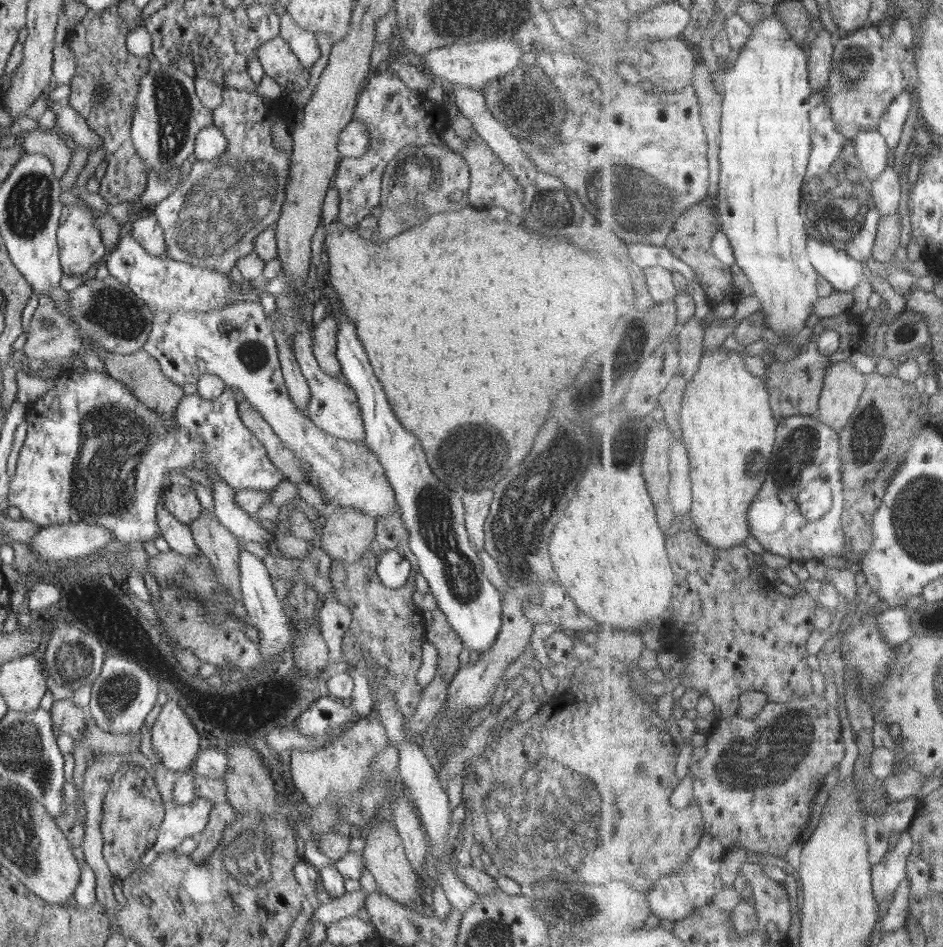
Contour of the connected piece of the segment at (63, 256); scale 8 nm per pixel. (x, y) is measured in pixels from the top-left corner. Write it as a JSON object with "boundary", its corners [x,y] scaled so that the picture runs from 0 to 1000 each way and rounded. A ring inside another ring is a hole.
{"boundary":[[[69,214],[66,219],[60,243],[60,258],[63,275],[68,290],[85,291],[90,289],[102,277],[108,278],[116,267],[109,257],[106,240],[102,239],[104,225],[100,223],[97,216],[93,218]]]}

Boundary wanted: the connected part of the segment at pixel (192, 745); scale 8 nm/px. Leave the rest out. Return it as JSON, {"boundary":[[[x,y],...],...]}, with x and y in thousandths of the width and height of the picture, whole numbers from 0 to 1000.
{"boundary":[[[176,738],[159,777],[161,792],[174,811],[190,816],[201,812],[210,796],[212,777],[187,740]]]}

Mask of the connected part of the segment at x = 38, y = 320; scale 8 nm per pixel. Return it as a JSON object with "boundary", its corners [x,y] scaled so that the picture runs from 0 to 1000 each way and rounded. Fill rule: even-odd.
{"boundary":[[[53,312],[42,313],[24,365],[27,381],[42,378],[62,385],[75,376],[85,376],[86,366],[87,357],[78,341],[59,326],[59,320]],[[47,338],[52,338],[51,346],[47,346]]]}

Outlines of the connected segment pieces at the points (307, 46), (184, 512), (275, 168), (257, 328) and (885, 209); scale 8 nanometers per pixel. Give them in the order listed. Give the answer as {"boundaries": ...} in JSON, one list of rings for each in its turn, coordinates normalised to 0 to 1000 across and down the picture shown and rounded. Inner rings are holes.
{"boundaries":[[[[304,13],[297,17],[296,37],[304,43],[309,55],[324,74],[339,63],[340,54],[334,36],[316,27]]],[[[179,511],[172,523],[174,536],[192,553],[201,554],[212,545],[214,539],[212,529],[204,514],[193,511]]],[[[248,92],[236,94],[235,108],[231,114],[226,116],[226,131],[229,132],[240,145],[242,150],[240,159],[225,169],[210,169],[204,174],[199,187],[191,192],[189,197],[185,196],[187,201],[177,209],[174,209],[174,211],[160,219],[161,225],[165,227],[168,237],[172,240],[175,251],[174,260],[176,260],[176,266],[180,272],[191,275],[191,277],[195,277],[195,279],[207,280],[208,283],[229,283],[229,285],[233,285],[233,287],[238,287],[238,289],[243,289],[245,283],[249,281],[250,276],[255,271],[261,270],[269,265],[268,256],[271,249],[274,249],[278,243],[282,243],[284,238],[293,235],[295,228],[297,228],[299,215],[303,210],[302,200],[305,190],[305,177],[308,177],[309,174],[308,167],[310,158],[305,159],[305,157],[303,157],[303,159],[301,159],[301,157],[295,157],[295,155],[293,155],[293,152],[291,152],[291,143],[288,143],[288,131],[291,131],[295,125],[303,125],[303,127],[306,127],[306,132],[309,133],[308,125],[314,116],[315,115],[311,115],[305,111],[305,107],[301,101],[299,105],[285,106],[279,103],[273,96],[264,96],[263,94],[253,95]]],[[[253,319],[244,321],[244,324],[214,329],[199,328],[165,328],[161,327],[161,350],[155,358],[152,367],[161,378],[168,380],[170,389],[176,398],[180,398],[186,405],[209,405],[210,400],[216,394],[229,396],[238,402],[240,411],[252,410],[276,438],[287,449],[292,458],[303,469],[304,473],[313,480],[318,490],[327,490],[328,498],[324,501],[326,509],[337,510],[341,518],[346,521],[351,536],[375,535],[382,537],[398,547],[407,545],[420,540],[420,524],[418,517],[407,502],[400,483],[390,474],[387,468],[367,466],[353,463],[346,456],[336,452],[327,440],[319,439],[317,434],[306,422],[302,408],[302,401],[298,392],[298,384],[295,378],[293,360],[282,340],[280,325],[276,319]]],[[[948,176],[940,177],[940,182],[925,190],[927,192],[927,205],[930,209],[930,219],[937,227],[950,226],[959,211],[959,201],[954,197],[954,184]]]]}

